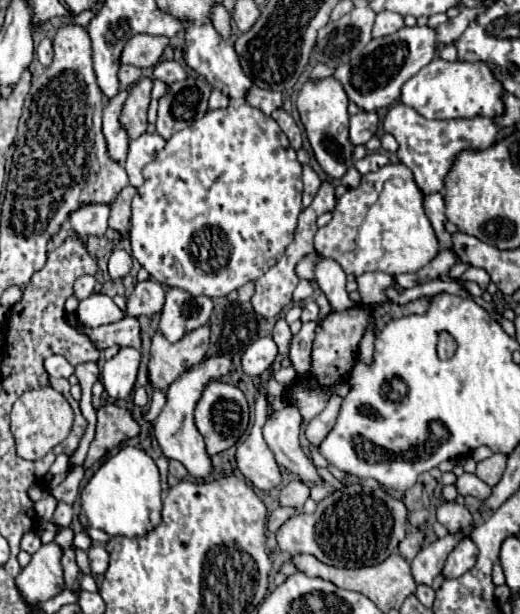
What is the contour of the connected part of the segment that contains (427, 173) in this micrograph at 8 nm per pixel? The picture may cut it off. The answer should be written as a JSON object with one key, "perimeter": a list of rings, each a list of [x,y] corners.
{"perimeter":[[[395,103],[389,107],[387,117],[383,121],[387,133],[391,133],[397,143],[397,157],[403,165],[407,165],[415,177],[417,187],[425,193],[439,193],[445,187],[445,177],[453,169],[455,159],[463,151],[483,151],[495,143],[497,125],[493,119],[475,117],[475,119],[451,119],[451,121],[429,121],[419,115],[415,109]]]}

